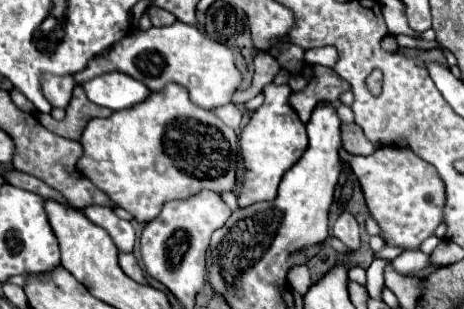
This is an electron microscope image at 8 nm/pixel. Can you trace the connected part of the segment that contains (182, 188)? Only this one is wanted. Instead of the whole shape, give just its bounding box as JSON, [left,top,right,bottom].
[76,83,236,223]

